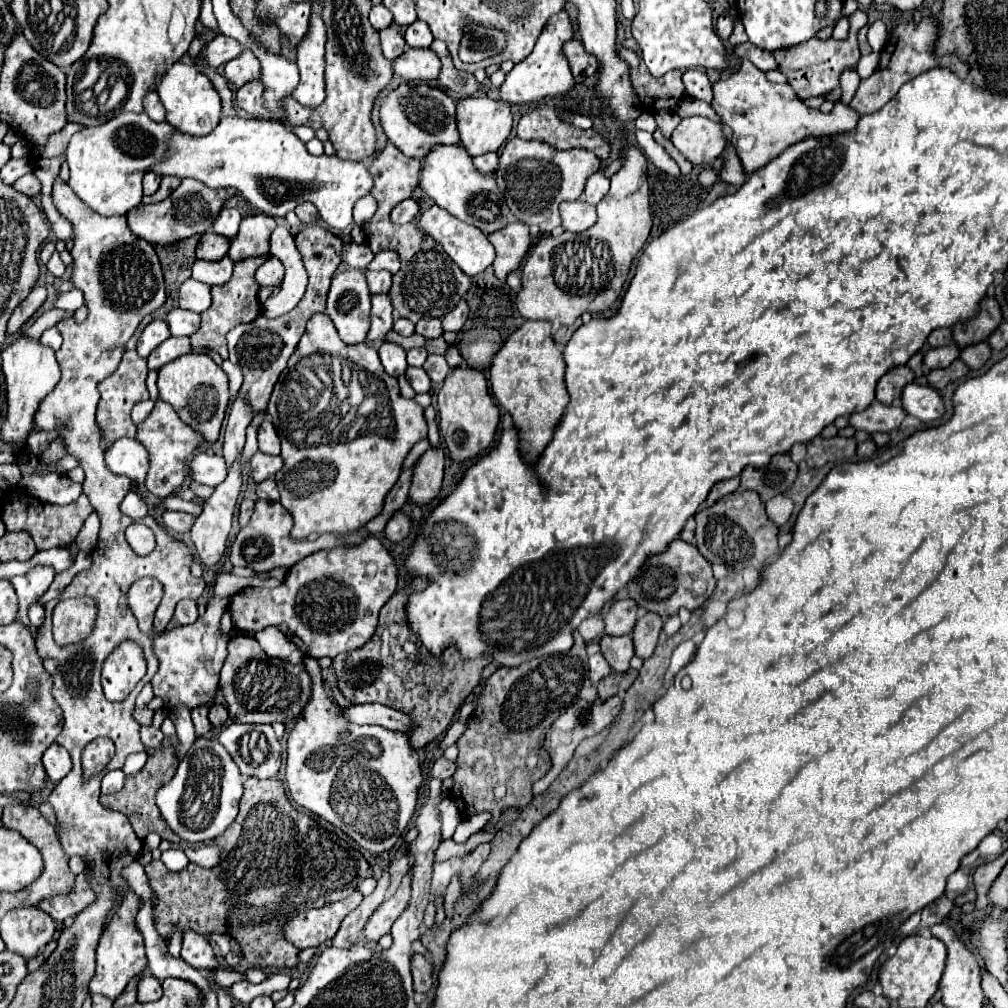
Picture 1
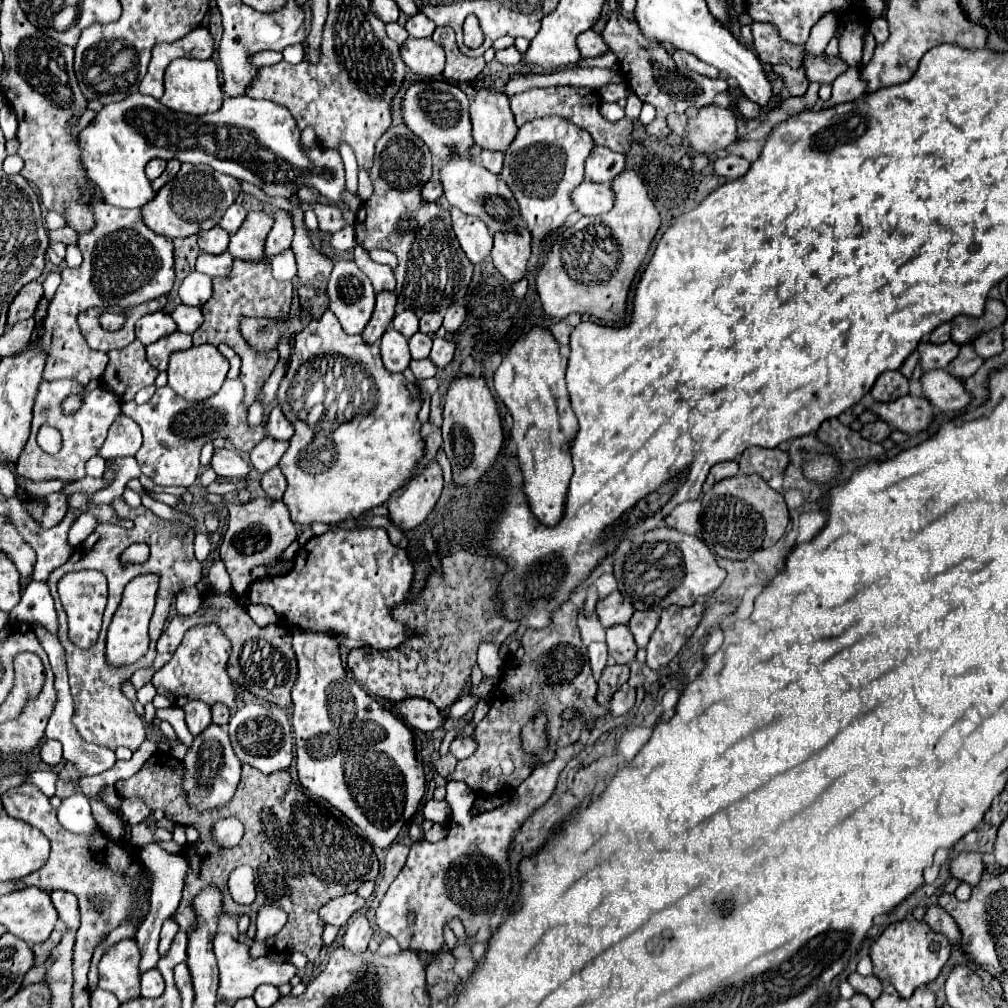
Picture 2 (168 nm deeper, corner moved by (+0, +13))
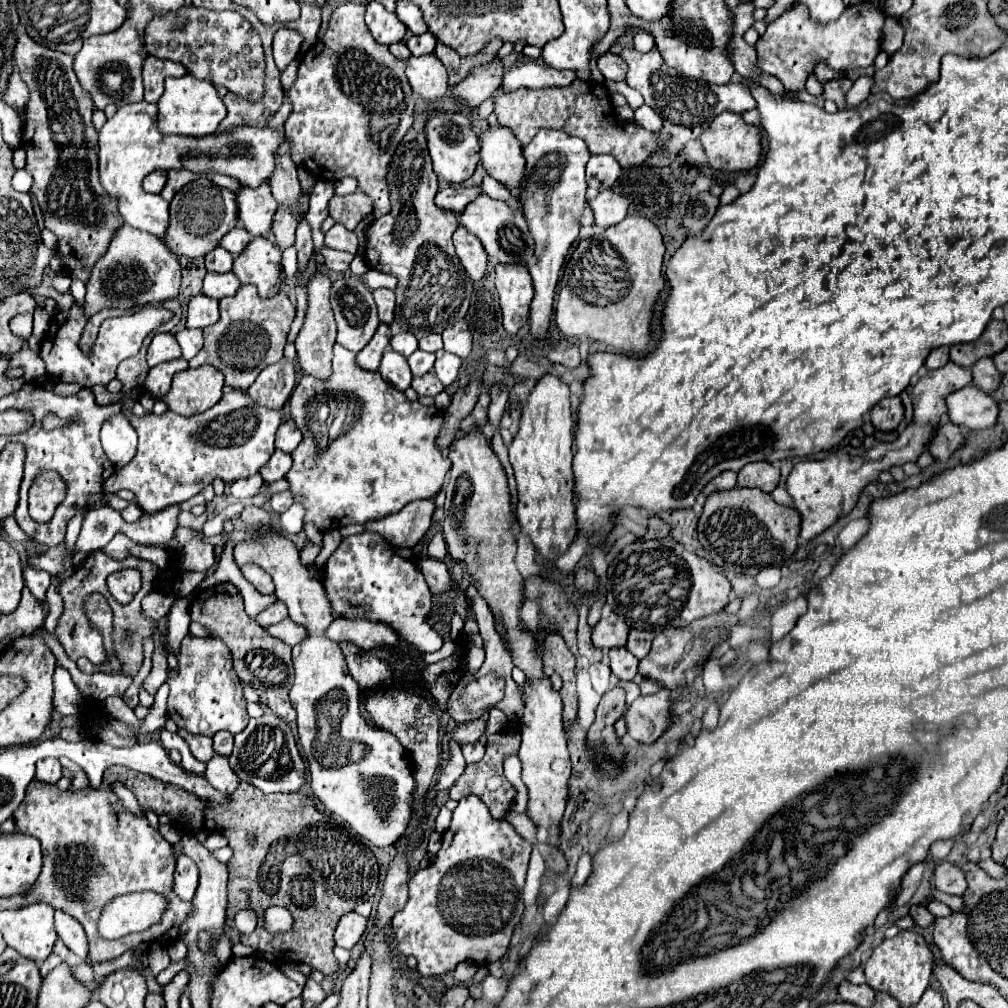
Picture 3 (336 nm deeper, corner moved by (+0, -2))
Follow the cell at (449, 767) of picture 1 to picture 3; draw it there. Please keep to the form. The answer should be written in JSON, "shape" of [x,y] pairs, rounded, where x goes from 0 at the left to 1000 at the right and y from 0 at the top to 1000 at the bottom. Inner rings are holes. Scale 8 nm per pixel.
{"shape":[[[470,736],[470,738],[460,738],[458,740],[458,748],[462,752],[462,756],[474,756],[480,750],[480,738],[478,736]]]}

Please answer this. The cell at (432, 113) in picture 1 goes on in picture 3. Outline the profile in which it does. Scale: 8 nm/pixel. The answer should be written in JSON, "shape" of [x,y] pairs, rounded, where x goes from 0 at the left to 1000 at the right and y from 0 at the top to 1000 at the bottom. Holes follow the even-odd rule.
{"shape":[[[454,111],[431,113],[431,115],[427,115],[421,133],[423,133],[423,139],[425,139],[425,149],[427,149],[427,155],[429,155],[431,171],[437,177],[444,179],[446,183],[456,183],[470,173],[470,169],[476,161],[476,155],[474,155],[476,145],[474,145],[474,137],[468,131],[468,125],[466,125],[462,115],[458,115]]]}

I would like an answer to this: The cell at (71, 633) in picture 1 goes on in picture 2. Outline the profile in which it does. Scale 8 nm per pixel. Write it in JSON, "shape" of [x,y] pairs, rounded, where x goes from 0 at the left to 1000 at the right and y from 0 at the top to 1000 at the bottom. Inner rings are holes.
{"shape":[[[99,566],[67,568],[58,578],[58,590],[60,590],[62,602],[67,610],[67,630],[71,634],[71,638],[81,644],[91,642],[97,634],[99,620],[101,620],[101,608],[105,602],[105,572]]]}

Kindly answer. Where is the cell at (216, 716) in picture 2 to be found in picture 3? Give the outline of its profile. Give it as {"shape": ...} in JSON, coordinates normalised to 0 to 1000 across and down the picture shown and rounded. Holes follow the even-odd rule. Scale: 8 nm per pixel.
{"shape":[[[216,726],[212,728],[212,746],[218,748],[218,750],[228,750],[230,748],[230,742],[232,742],[232,732],[230,728],[226,726]]]}

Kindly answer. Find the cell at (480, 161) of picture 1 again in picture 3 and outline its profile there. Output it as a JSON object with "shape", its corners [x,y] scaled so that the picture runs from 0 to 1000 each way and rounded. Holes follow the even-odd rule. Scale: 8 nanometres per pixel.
{"shape":[[[480,175],[480,181],[478,181],[478,187],[484,194],[492,196],[492,198],[506,198],[506,190],[500,183],[496,183],[494,179],[486,177],[486,175]]]}

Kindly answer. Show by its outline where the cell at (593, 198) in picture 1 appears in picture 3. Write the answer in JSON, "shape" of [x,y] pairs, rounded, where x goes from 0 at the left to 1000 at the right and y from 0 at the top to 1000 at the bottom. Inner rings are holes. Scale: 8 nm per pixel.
{"shape":[[[591,153],[583,159],[581,177],[583,185],[589,188],[605,187],[615,175],[615,163],[605,153]]]}

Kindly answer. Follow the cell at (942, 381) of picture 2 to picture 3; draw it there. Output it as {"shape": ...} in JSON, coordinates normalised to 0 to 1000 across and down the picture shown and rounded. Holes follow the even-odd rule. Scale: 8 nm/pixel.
{"shape":[[[958,383],[950,389],[944,389],[938,395],[938,401],[942,417],[950,423],[974,427],[988,421],[990,399],[982,391],[972,389],[968,383]]]}

